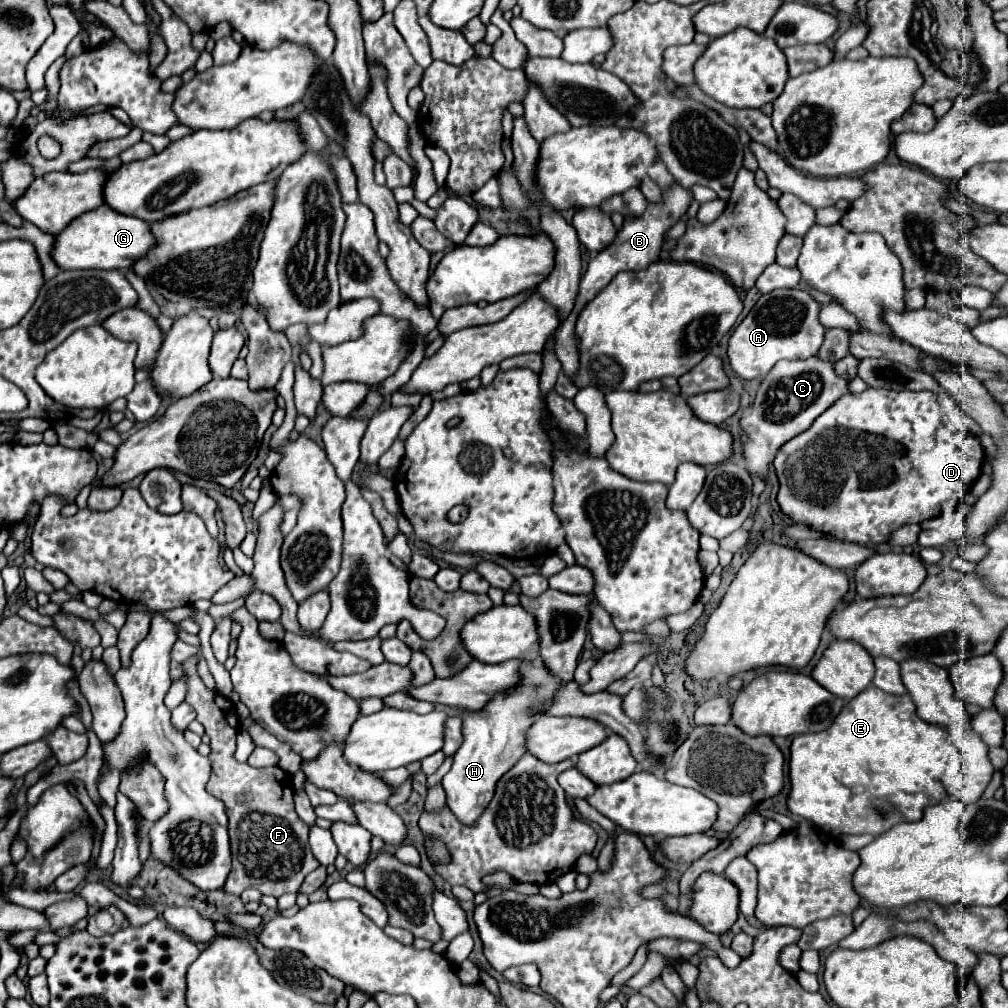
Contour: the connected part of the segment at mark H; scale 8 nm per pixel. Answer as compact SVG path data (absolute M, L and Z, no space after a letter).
M525 660L525 684L521 684L517 694L497 696L497 700L491 700L485 710L461 714L465 720L465 740L453 756L451 770L443 778L447 808L457 816L461 824L473 826L477 822L477 818L491 802L499 778L511 770L513 764L525 754L525 730L537 718L529 716L529 704L541 704L541 700L549 700L549 696L553 696L559 686L561 684L553 682L541 660Z

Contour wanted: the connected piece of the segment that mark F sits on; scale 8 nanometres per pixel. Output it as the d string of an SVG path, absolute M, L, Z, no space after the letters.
M189 658L187 662L183 662L183 670L187 674L187 698L185 702L189 702L193 706L193 710L197 712L197 720L205 726L205 734L211 738L211 778L207 782L207 792L219 800L223 800L225 804L225 812L229 818L229 836L231 836L231 854L233 854L233 868L227 876L225 882L225 892L239 896L245 888L257 888L263 894L271 894L275 898L279 898L281 894L287 892L297 892L299 886L303 884L305 876L309 872L313 872L319 862L315 860L315 856L311 854L309 848L309 826L297 816L295 806L293 806L293 782L291 782L291 774L287 774L285 770L281 770L279 766L271 766L271 768L253 768L249 764L239 764L233 754L235 754L235 738L237 738L237 730L239 730L239 714L235 710L235 704L221 696L219 692L209 690L203 680L197 674L197 658Z

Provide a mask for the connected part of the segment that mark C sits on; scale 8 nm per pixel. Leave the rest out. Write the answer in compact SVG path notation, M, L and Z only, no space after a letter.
M811 356L805 360L777 362L775 368L763 378L751 412L741 420L741 426L749 434L749 442L745 446L747 470L759 478L767 478L767 466L771 464L775 452L787 440L805 432L817 416L821 416L845 394L849 394L849 384L845 378L835 374L833 362L829 360Z

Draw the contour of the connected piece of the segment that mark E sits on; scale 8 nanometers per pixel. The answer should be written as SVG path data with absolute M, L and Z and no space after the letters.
M869 686L865 692L843 706L835 722L829 726L827 736L819 736L817 732L793 738L789 762L791 792L787 796L787 808L789 812L813 822L817 828L831 836L879 836L899 822L921 820L923 808L927 806L953 800L946 794L945 782L957 778L961 770L963 766L959 748L951 740L947 740L947 732L943 728L927 724L917 716L915 704L909 694L885 696L879 688Z

